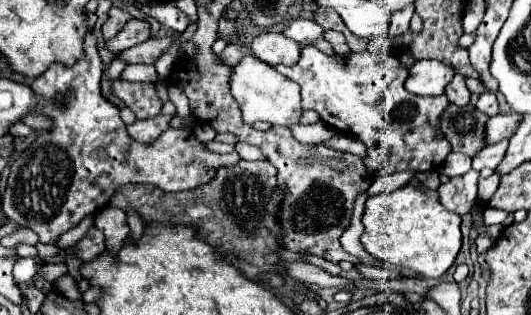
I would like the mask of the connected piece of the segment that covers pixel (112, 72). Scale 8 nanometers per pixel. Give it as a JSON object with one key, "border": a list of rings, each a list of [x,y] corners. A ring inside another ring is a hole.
{"border":[[[122,60],[113,61],[110,64],[110,67],[103,72],[102,81],[118,79],[121,75],[121,72],[124,70],[125,66],[126,64]]]}

